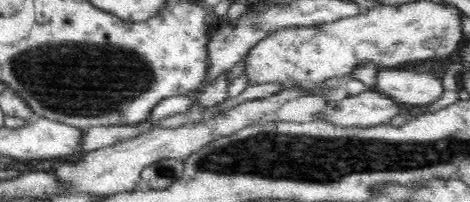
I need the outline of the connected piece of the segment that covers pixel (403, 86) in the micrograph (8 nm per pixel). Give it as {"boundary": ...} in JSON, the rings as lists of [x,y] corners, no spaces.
{"boundary":[[[377,66],[375,90],[398,104],[429,105],[443,96],[445,86],[433,71],[419,72]]]}

